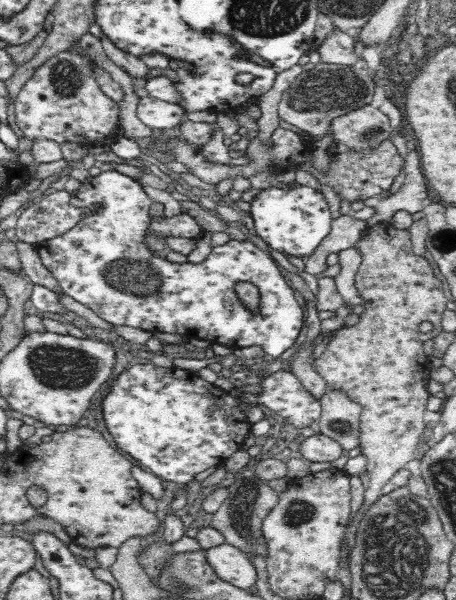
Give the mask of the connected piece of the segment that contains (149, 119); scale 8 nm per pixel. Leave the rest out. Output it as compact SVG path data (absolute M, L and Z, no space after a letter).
M141 97L136 108L139 120L153 129L175 128L186 116L184 108L154 97Z

